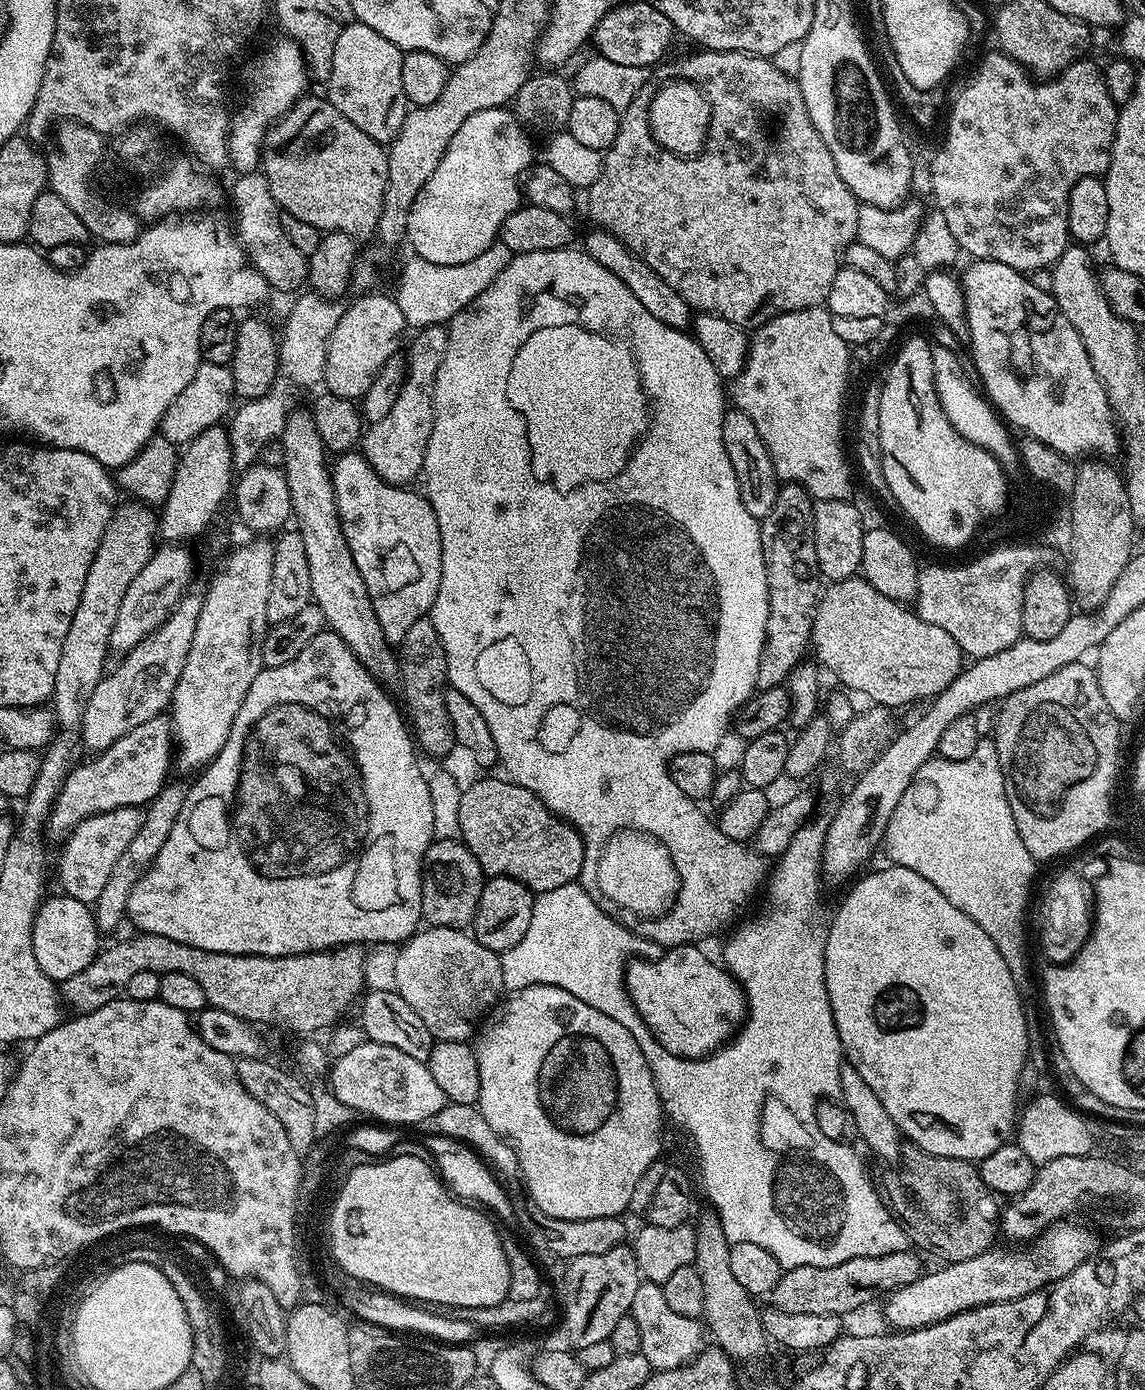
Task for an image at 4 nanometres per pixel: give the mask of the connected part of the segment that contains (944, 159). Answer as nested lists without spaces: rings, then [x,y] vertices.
[[[993,50],[984,56],[984,61],[976,68],[976,73],[968,80],[968,85],[956,96],[952,104],[952,113],[948,116],[948,133],[936,152],[936,157],[930,160],[932,170],[932,194],[931,199],[936,200],[935,211],[946,218],[950,230],[958,242],[961,253],[977,260],[993,260],[1002,262],[1006,266],[1016,268],[1025,274],[1036,274],[1039,268],[1051,269],[1061,252],[1069,247],[1070,237],[1068,234],[1068,203],[1070,202],[1070,190],[1074,190],[1074,182],[1082,182],[1087,176],[1103,177],[1110,166],[1112,157],[1112,143],[1116,133],[1116,117],[1118,105],[1112,101],[1106,90],[1104,73],[1101,65],[1095,64],[1092,58],[1075,60],[1066,70],[1062,70],[1058,76],[1037,82],[1018,62],[1010,59],[1005,52]]]

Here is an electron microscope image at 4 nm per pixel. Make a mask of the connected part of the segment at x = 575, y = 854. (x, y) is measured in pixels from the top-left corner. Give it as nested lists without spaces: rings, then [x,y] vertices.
[[[499,775],[488,776],[485,780],[476,780],[472,785],[465,787],[460,794],[458,802],[458,826],[460,827],[459,839],[470,850],[470,854],[474,854],[474,858],[478,862],[478,866],[484,871],[485,877],[489,876],[505,876],[506,878],[514,878],[518,882],[522,882],[533,894],[539,894],[546,890],[554,890],[557,886],[566,886],[573,883],[579,877],[582,869],[584,869],[584,839],[581,838],[579,832],[572,827],[566,820],[554,815],[554,813],[543,804],[534,794],[530,794],[530,790],[526,790],[526,786],[518,786],[513,780],[501,778]]]

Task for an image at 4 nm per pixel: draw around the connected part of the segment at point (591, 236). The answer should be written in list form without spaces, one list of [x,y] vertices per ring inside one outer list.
[[[593,227],[591,231],[584,236],[582,251],[594,258],[598,266],[606,266],[606,270],[610,270],[610,274],[614,274],[614,278],[618,278],[618,282],[622,282],[622,286],[626,286],[626,290],[630,290],[630,294],[634,294],[634,298],[638,298],[638,302],[642,302],[642,306],[646,306],[646,310],[654,314],[654,318],[666,322],[666,326],[681,330],[693,323],[694,310],[688,305],[686,298],[682,298],[682,294],[678,294],[678,290],[674,290],[670,282],[666,282],[666,278],[658,278],[658,274],[654,274],[654,270],[650,270],[650,266],[646,266],[642,258],[635,256],[621,240],[605,232],[603,228]]]

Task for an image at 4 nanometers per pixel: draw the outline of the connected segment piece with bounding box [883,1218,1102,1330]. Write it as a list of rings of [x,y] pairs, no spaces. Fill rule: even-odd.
[[[1065,1218],[1043,1229],[1035,1237],[1033,1248],[1024,1248],[1021,1252],[989,1250],[974,1258],[945,1263],[940,1266],[944,1268],[937,1272],[925,1271],[914,1282],[896,1289],[883,1301],[884,1316],[896,1330],[924,1328],[927,1324],[937,1324],[971,1308],[1010,1302],[1039,1288],[1046,1288],[1100,1251],[1102,1240],[1095,1236],[1097,1233],[1091,1227],[1083,1228],[1080,1224],[1083,1223]]]

